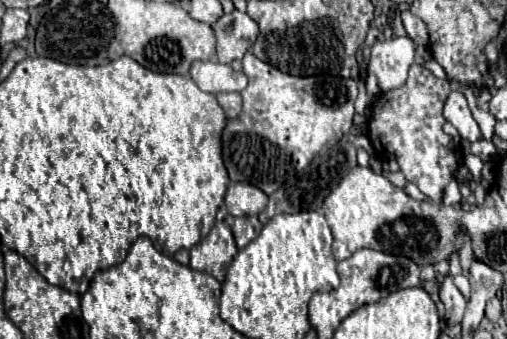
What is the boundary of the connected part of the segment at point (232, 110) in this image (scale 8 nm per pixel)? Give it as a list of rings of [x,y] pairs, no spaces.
[[[218,93],[216,99],[218,99],[218,103],[224,109],[224,115],[228,119],[234,119],[234,117],[240,115],[240,111],[242,111],[242,97],[240,97],[240,93]]]

